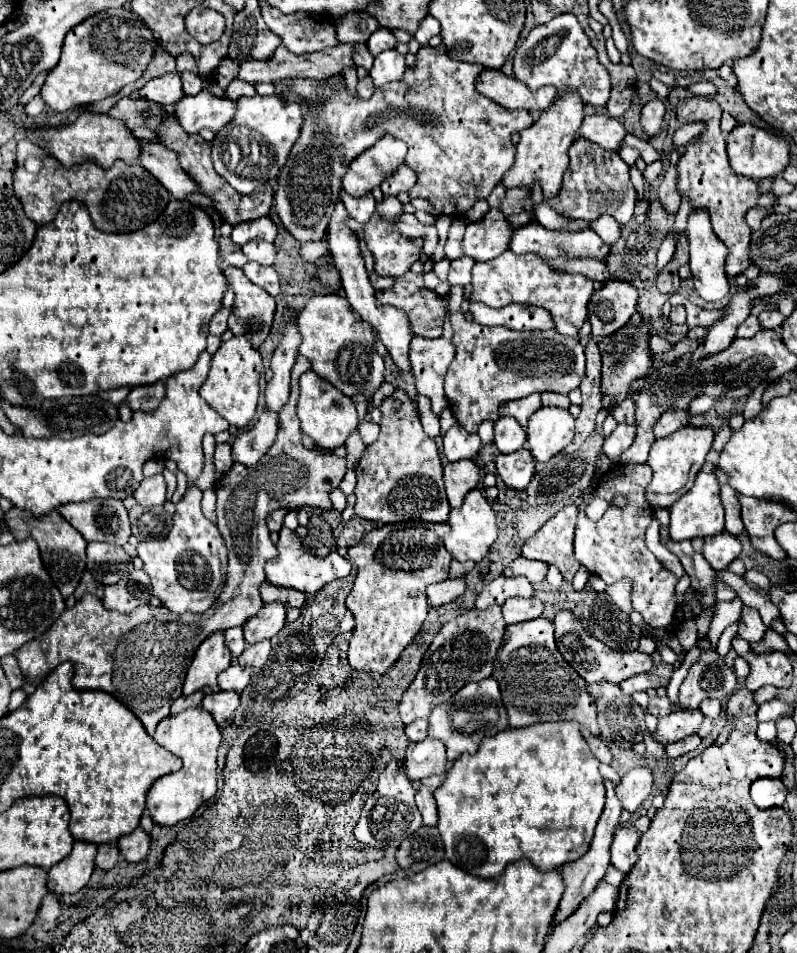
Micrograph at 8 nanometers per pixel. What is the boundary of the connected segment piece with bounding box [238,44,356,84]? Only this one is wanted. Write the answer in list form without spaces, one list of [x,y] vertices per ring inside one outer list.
[[[338,44],[334,48],[328,48],[324,52],[314,52],[314,54],[304,54],[304,56],[296,56],[292,52],[288,52],[284,46],[276,48],[276,56],[272,60],[250,60],[248,64],[244,64],[240,68],[238,78],[246,80],[246,82],[272,82],[272,80],[280,80],[280,78],[328,78],[334,74],[342,74],[346,68],[356,68],[354,60],[352,60],[352,52],[354,52],[354,44]]]

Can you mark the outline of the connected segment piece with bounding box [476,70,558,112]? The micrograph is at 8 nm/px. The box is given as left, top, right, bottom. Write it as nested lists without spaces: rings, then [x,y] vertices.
[[[482,70],[476,78],[476,90],[508,110],[524,108],[530,112],[546,110],[558,96],[558,90],[552,86],[532,92],[520,80],[506,76],[502,70]]]

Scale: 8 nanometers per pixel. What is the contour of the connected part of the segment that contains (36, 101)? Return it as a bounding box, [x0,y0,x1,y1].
[24,94,44,118]

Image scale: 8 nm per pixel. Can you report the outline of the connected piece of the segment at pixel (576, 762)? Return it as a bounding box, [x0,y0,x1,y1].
[434,722,606,878]

